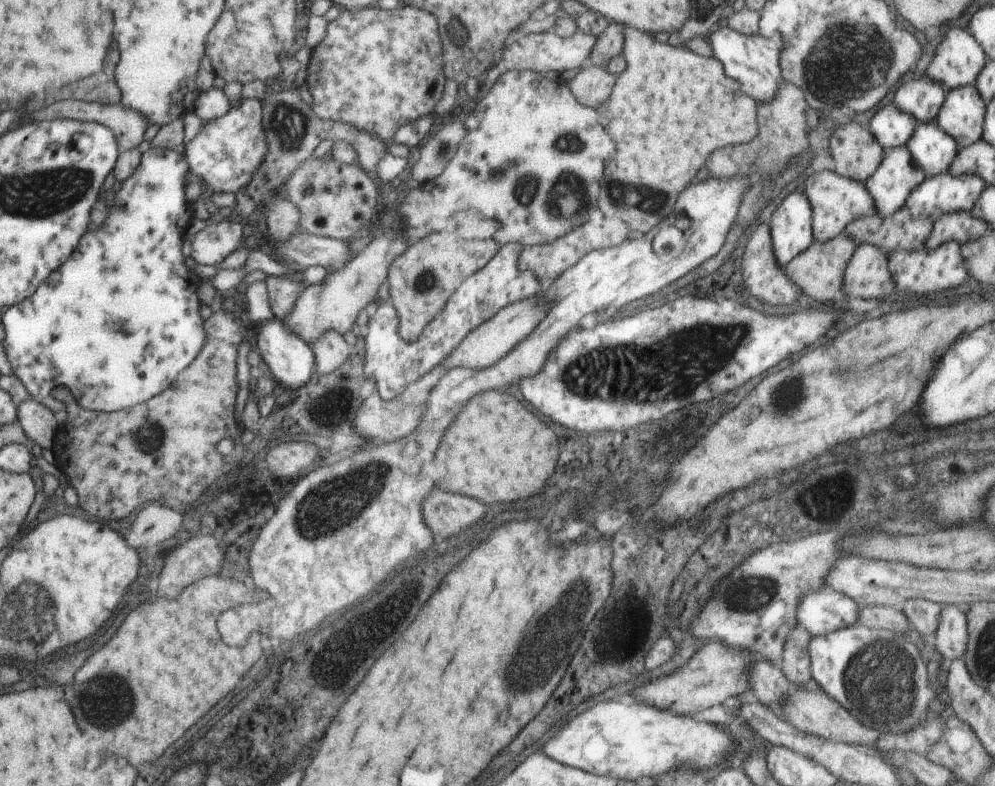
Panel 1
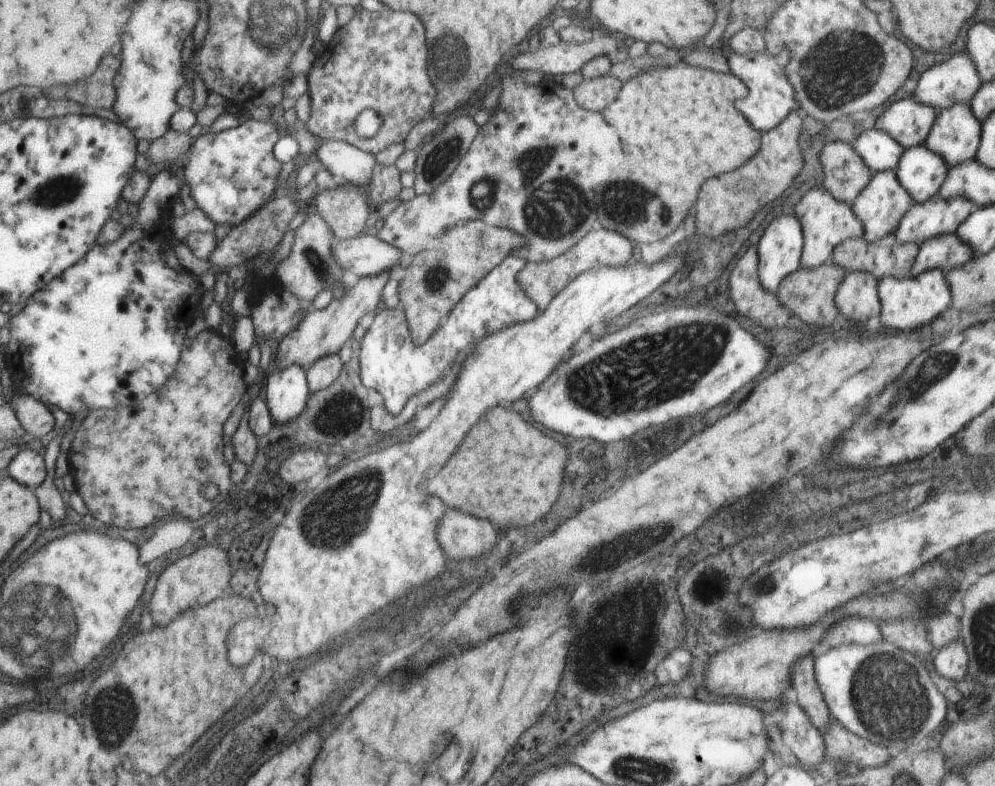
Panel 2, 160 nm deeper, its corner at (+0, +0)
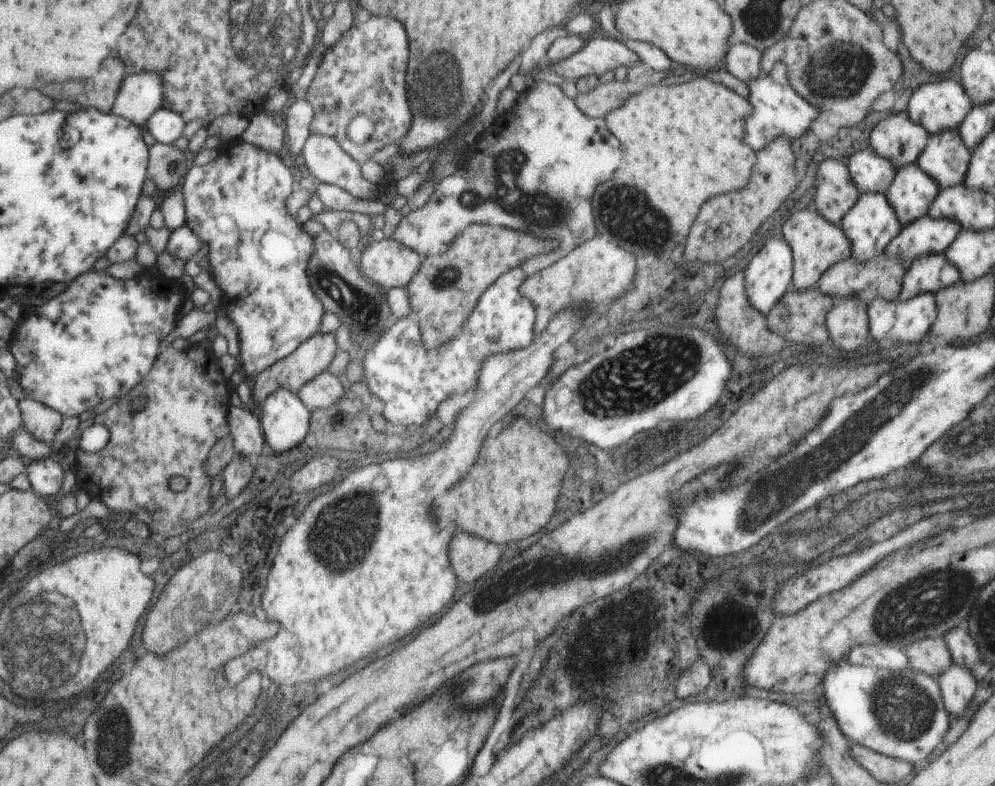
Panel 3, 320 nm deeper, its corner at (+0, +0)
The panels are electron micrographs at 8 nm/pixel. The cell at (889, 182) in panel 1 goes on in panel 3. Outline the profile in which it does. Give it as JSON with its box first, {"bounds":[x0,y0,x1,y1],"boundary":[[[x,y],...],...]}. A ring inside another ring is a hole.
{"bounds":[840,193,902,263],"boundary":[[[862,193],[840,224],[851,242],[851,256],[859,263],[878,257],[888,243],[901,231],[902,225],[885,193]]]}

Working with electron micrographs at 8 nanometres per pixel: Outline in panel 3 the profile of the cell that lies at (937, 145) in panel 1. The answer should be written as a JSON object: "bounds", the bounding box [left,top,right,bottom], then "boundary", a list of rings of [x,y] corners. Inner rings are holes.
{"bounds":[885,164,939,227],"boundary":[[[914,164],[896,171],[885,195],[904,227],[928,214],[939,190],[936,181]]]}

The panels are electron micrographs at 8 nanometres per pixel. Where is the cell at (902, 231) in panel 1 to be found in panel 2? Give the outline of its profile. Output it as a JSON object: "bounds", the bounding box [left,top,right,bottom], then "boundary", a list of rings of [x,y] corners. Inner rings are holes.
{"bounds":[832,234,920,282],"boundary":[[[895,234],[885,236],[878,242],[869,245],[862,237],[857,239],[848,239],[840,243],[833,252],[832,262],[850,273],[868,273],[878,282],[886,275],[891,277],[906,277],[913,267],[920,246],[908,243],[899,243]]]}

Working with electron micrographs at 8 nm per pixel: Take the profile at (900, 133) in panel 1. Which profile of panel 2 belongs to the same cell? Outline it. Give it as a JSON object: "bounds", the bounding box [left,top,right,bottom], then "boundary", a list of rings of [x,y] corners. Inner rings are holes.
{"bounds":[854,128,905,174],"boundary":[[[875,128],[862,131],[854,148],[872,174],[894,171],[905,151],[896,139]]]}

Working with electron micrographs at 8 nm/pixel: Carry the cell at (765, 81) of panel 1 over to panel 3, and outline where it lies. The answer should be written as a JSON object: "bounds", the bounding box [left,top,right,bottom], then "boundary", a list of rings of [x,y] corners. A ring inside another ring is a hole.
{"bounds":[745,76,821,153],"boundary":[[[758,76],[746,84],[749,86],[752,112],[745,122],[745,142],[751,144],[751,149],[756,153],[776,137],[786,137],[790,142],[798,140],[821,114],[818,107],[792,90],[791,86],[782,86],[770,80],[770,76]]]}

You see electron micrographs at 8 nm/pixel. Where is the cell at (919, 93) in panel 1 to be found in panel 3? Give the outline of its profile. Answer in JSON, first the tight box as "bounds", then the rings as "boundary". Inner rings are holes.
{"bounds":[869,115,928,170],"boundary":[[[883,115],[869,136],[869,146],[878,156],[889,160],[896,170],[916,164],[928,144],[927,132],[906,116]]]}

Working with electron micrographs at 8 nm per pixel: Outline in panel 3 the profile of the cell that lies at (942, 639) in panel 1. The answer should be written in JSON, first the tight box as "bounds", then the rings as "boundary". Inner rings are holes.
{"bounds":[936,664,977,720],"boundary":[[[952,664],[936,680],[941,690],[945,709],[950,714],[950,720],[964,716],[964,712],[976,699],[974,694],[976,694],[977,680],[970,670],[966,666]]]}

